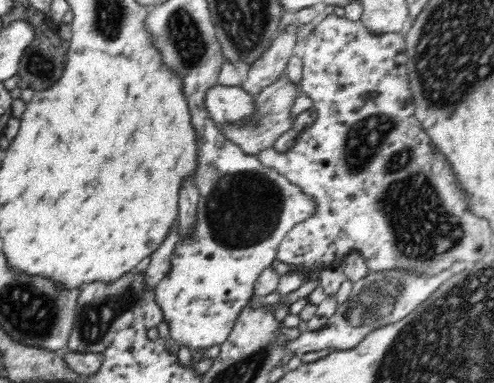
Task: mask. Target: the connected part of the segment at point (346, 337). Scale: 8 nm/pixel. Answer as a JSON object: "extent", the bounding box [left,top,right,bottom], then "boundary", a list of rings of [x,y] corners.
{"extent":[284,269,451,356],"boundary":[[[449,269],[432,277],[419,277],[403,271],[369,272],[364,279],[353,284],[348,299],[337,307],[335,315],[321,331],[301,333],[296,339],[286,341],[284,350],[288,355],[301,356],[323,349],[329,351],[355,349],[374,331],[404,320],[451,277]]]}

